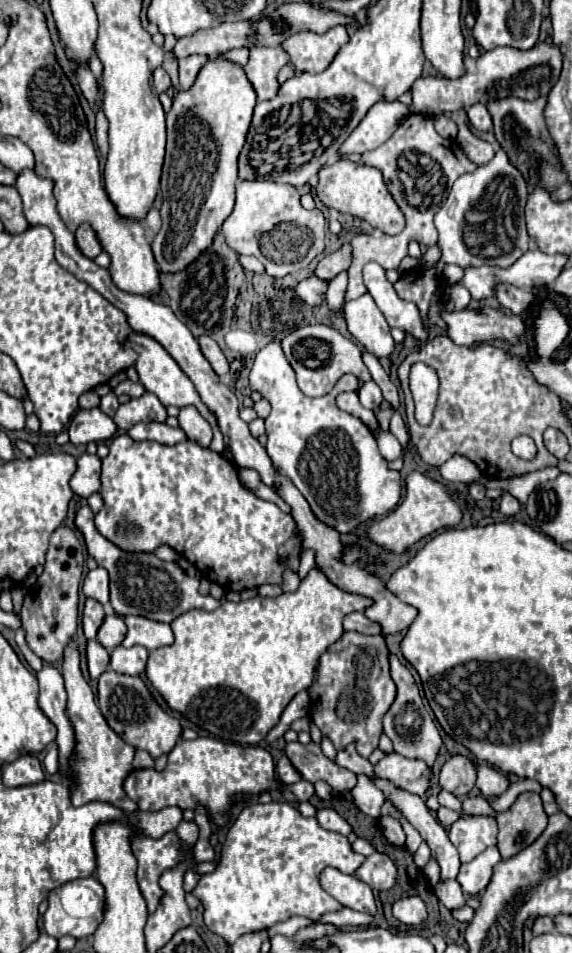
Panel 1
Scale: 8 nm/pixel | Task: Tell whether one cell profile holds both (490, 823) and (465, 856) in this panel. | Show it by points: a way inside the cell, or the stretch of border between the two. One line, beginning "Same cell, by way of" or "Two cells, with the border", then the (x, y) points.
Same cell, by way of (476, 825)

